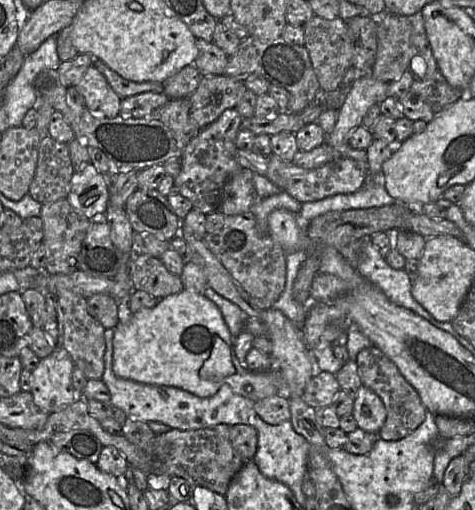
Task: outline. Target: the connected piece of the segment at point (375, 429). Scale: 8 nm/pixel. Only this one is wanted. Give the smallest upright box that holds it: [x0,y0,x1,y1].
[351,385,386,434]

